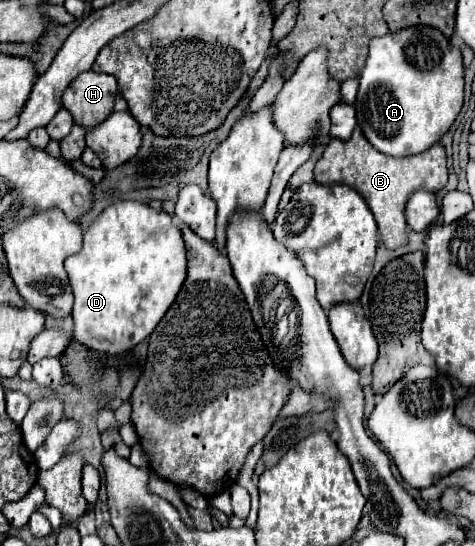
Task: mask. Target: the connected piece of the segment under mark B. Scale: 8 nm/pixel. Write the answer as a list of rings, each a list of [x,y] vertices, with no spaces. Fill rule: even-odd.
[[[355,127],[349,141],[331,139],[325,147],[321,159],[315,165],[315,181],[321,185],[345,183],[363,195],[371,213],[375,215],[381,239],[387,249],[397,249],[407,243],[407,223],[405,223],[405,201],[411,189],[439,191],[447,185],[447,157],[441,143],[435,143],[431,149],[417,153],[415,157],[387,157],[379,153]]]

